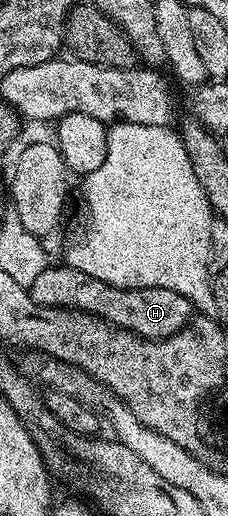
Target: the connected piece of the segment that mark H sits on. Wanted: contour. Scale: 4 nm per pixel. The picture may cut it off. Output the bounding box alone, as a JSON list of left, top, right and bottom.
[30,262,193,340]

